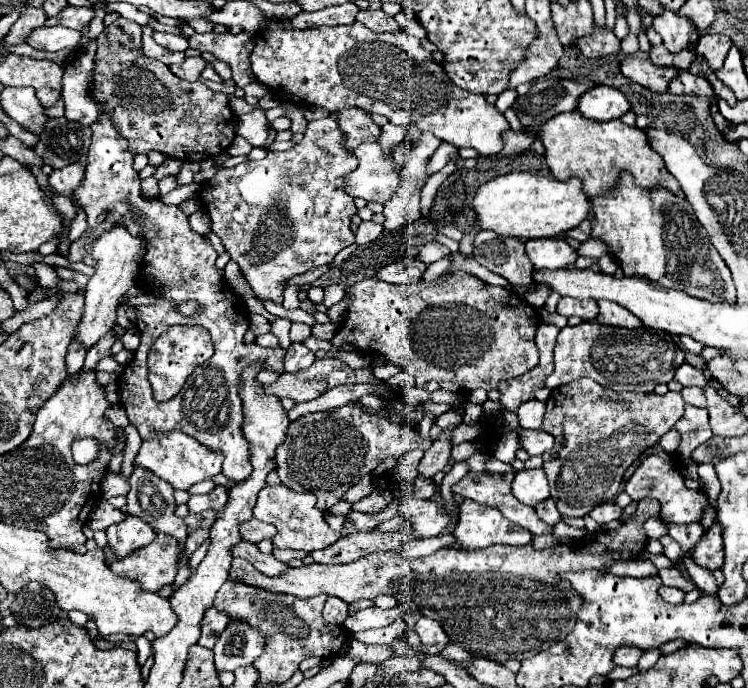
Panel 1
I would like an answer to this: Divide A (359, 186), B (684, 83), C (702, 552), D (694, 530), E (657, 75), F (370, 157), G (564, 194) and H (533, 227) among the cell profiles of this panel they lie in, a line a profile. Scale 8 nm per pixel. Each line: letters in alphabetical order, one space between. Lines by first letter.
A F
B
C
D
E
G H

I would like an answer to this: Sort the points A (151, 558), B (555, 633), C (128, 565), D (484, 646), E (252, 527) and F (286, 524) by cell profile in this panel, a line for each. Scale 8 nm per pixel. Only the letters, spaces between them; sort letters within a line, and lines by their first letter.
A C
B D
E
F

